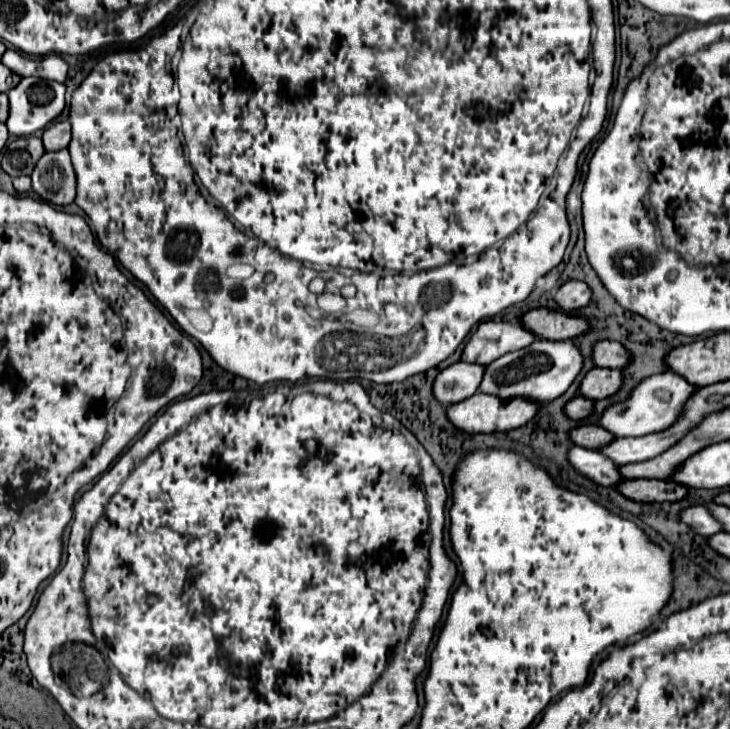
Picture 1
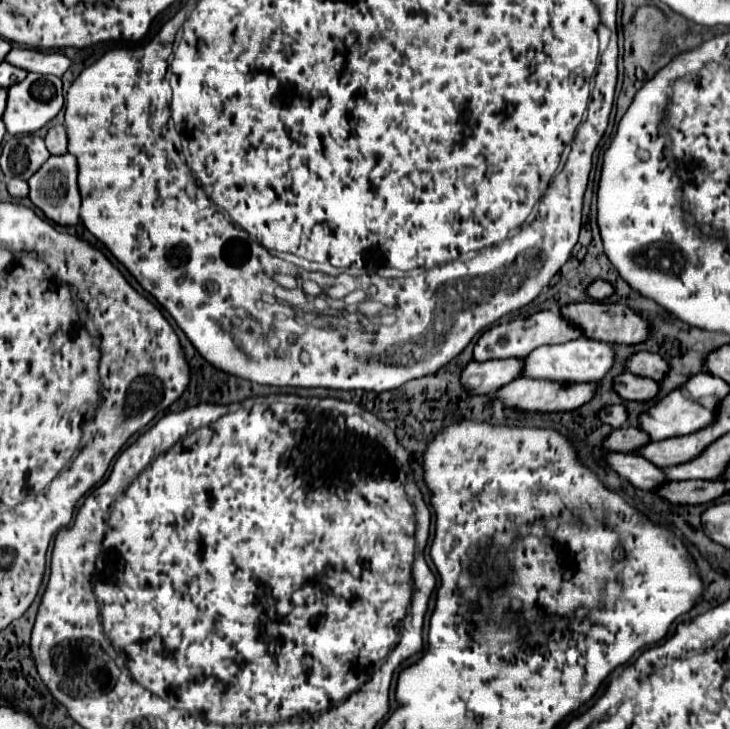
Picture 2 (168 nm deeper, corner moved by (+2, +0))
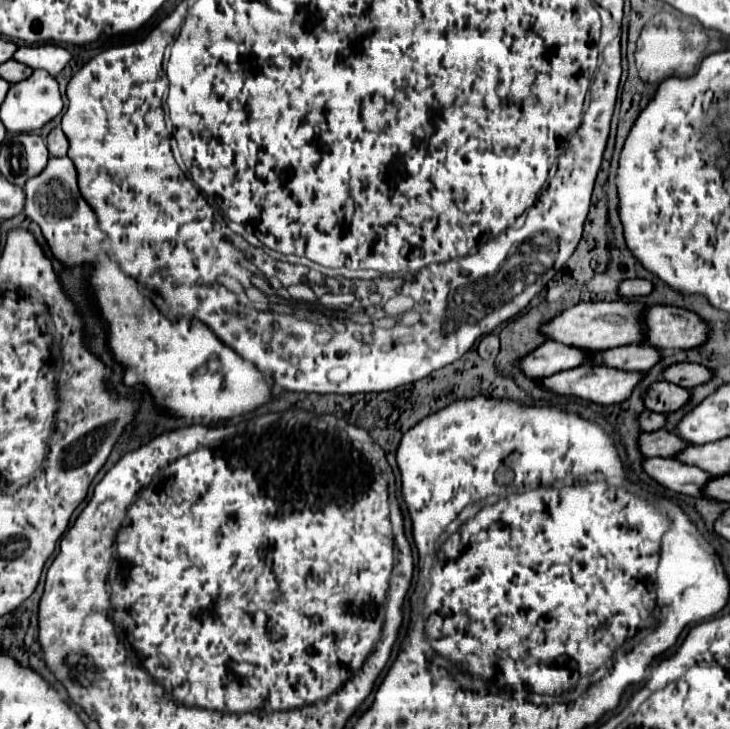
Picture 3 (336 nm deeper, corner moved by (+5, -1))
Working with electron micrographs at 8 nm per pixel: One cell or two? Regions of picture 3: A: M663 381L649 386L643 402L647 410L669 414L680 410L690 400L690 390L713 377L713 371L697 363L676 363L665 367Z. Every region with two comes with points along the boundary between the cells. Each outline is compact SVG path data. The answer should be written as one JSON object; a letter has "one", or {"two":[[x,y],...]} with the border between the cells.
{"A":{"two":[[664,380],[686,387],[689,390]]}}

